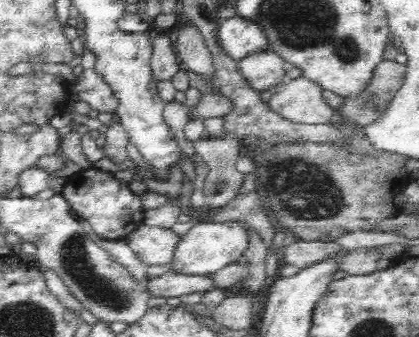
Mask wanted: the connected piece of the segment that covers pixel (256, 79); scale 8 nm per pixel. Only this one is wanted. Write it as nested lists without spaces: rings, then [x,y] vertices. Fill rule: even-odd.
[[[271,49],[244,57],[237,66],[249,85],[260,93],[283,82],[287,68],[286,61]]]

